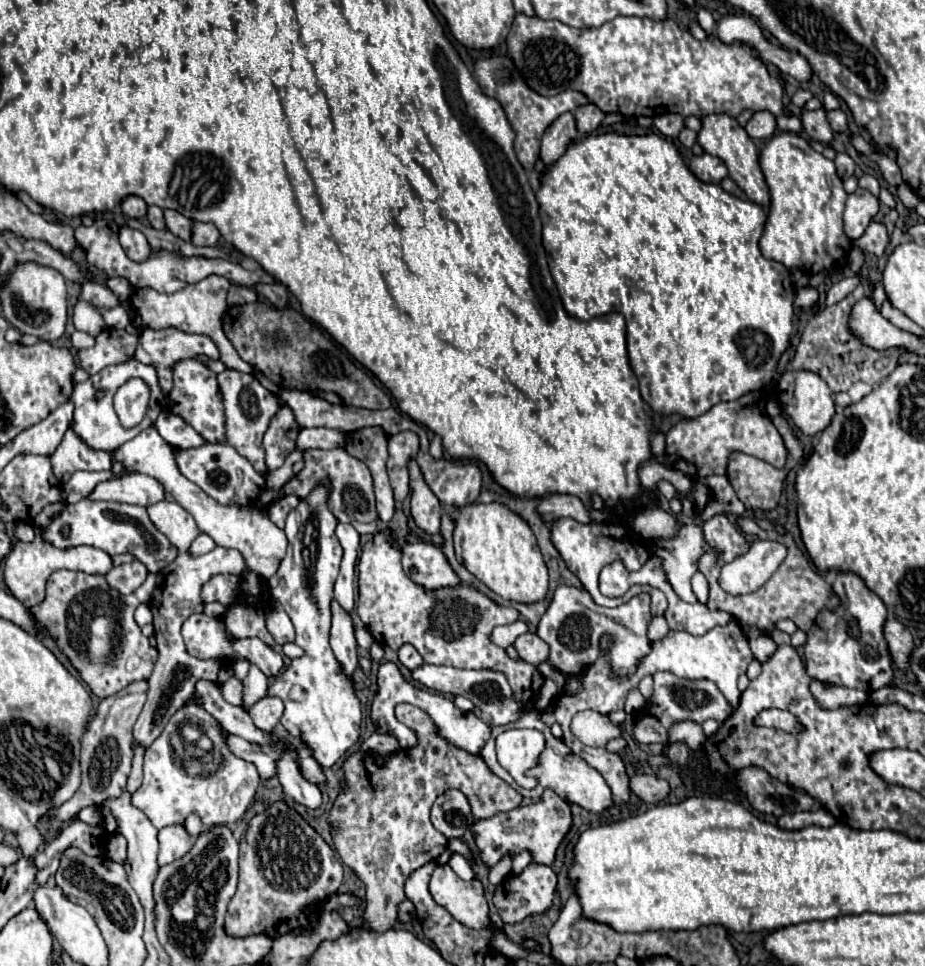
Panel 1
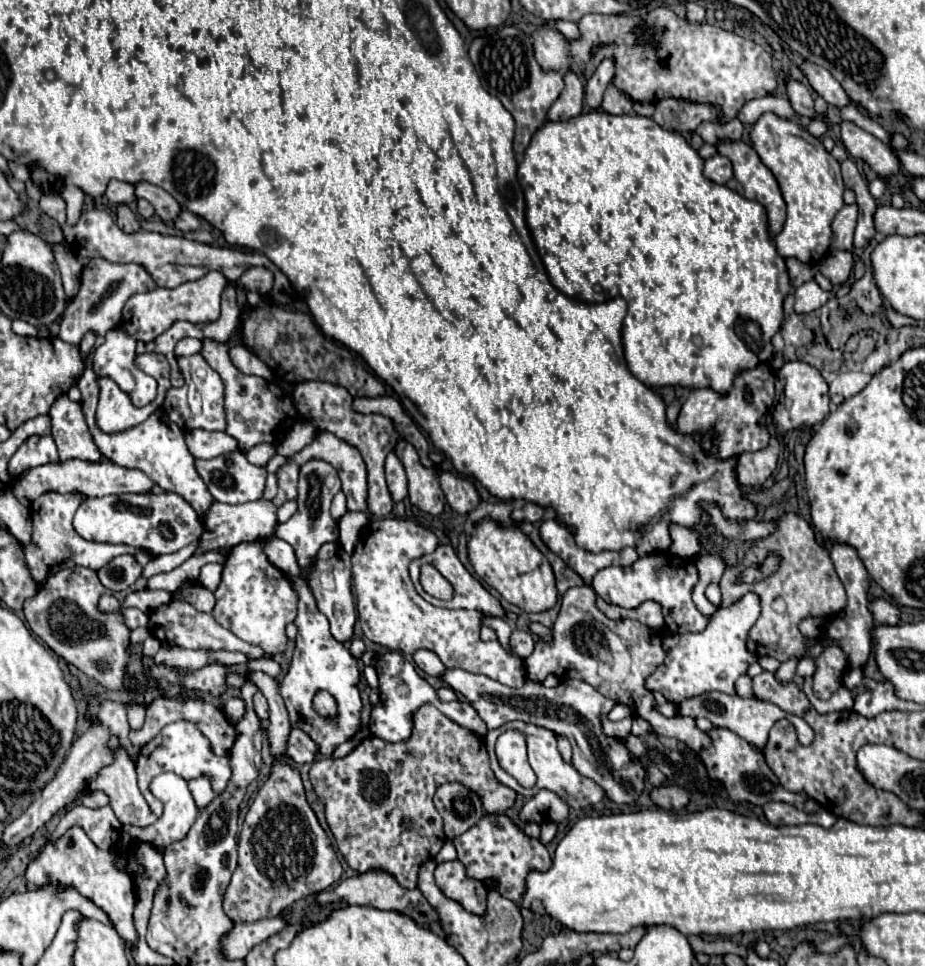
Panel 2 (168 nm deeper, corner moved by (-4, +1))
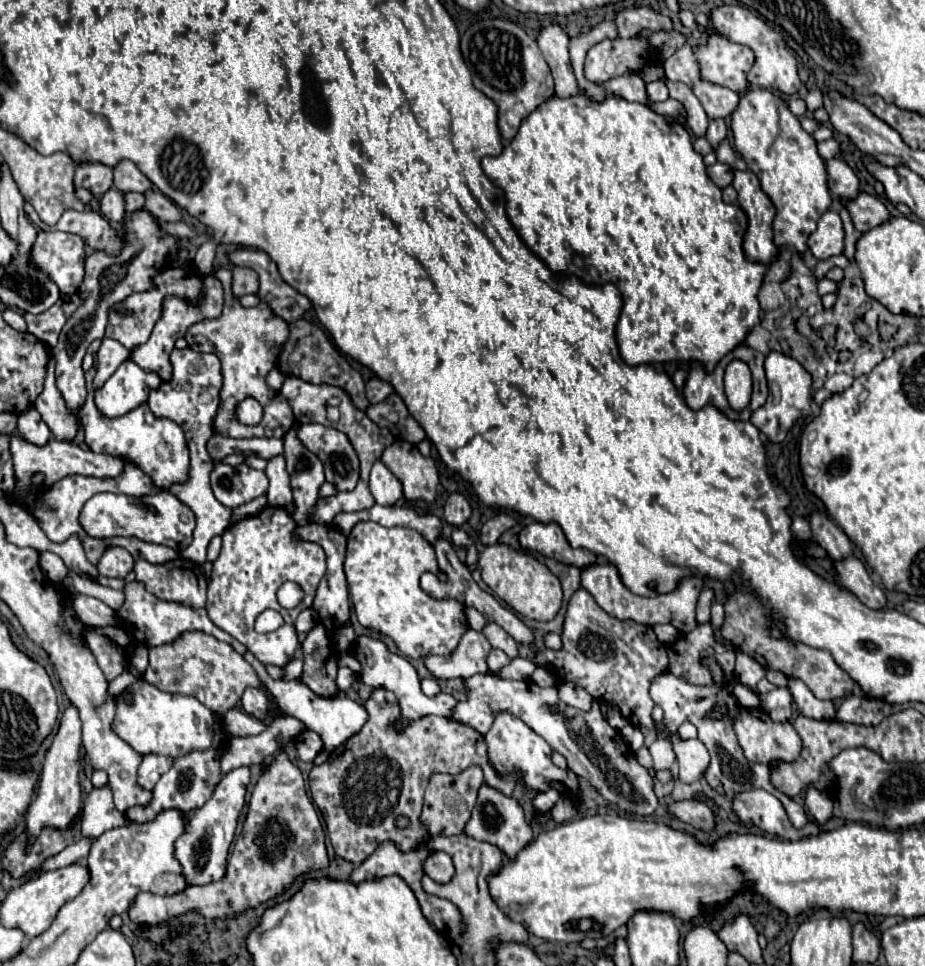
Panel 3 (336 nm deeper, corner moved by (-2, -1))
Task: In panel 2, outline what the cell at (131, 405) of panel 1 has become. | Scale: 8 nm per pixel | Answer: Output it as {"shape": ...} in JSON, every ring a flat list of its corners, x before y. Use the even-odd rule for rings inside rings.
{"shape":[[112,329,112,331,108,331,104,339,106,339,106,341,104,341,100,347,96,347,94,353,92,353,92,369,94,369,96,377,104,377,104,375,106,375,106,377,112,377,112,379,118,383,118,387,120,387,124,393,128,393,130,401,132,401,134,405,138,405,138,407,148,405,150,401,154,401,154,397,156,397,156,381,154,381,154,377,146,375,144,371,140,371,140,369,134,365,134,359,136,359,136,339,130,337,130,335,128,335,126,331,122,331,122,329]]}

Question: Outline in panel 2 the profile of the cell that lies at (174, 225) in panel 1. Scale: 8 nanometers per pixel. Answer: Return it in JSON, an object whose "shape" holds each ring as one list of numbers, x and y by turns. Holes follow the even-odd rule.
{"shape":[[138,183,136,185,136,197,148,199,154,205,158,217,168,221,168,223,174,223,178,219,178,213,182,211,178,201,170,193,166,193,164,189,160,189,156,185,150,185,150,183]]}

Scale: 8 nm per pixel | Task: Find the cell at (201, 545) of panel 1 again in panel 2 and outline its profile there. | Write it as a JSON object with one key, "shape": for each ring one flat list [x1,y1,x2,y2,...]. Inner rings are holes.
{"shape":[[198,541,186,545,184,549,180,549,178,553,170,553,170,555,162,555,162,557,152,557,150,563,144,567,144,577,152,577,158,573,168,573,176,567,180,567,186,559,190,559,194,553,198,551]]}

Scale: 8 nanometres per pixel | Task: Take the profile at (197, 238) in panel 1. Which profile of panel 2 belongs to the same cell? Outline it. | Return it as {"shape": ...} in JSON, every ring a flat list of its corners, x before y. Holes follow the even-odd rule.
{"shape":[[182,209,180,217,174,221,174,225,176,225,180,231,184,231,184,233,190,233,190,231,194,231,194,229,200,229,202,221,200,221,200,217,196,217,194,213,190,213,190,211]]}

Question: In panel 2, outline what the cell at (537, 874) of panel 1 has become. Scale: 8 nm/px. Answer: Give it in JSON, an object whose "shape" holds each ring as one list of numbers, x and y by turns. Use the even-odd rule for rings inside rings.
{"shape":[[484,815,466,833,452,839,458,859,466,867,470,879,478,879,486,885,494,885,502,897,518,903,522,889,526,889,526,873,530,869,550,869,548,849,532,837,526,837,506,815]]}

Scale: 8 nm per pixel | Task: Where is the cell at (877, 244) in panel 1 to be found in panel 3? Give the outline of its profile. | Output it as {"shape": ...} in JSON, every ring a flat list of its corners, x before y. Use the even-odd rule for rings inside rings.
{"shape":[[830,159,826,161,826,173,828,173,828,191,832,197,840,199,854,199,860,191,858,177,848,167,846,161]]}

